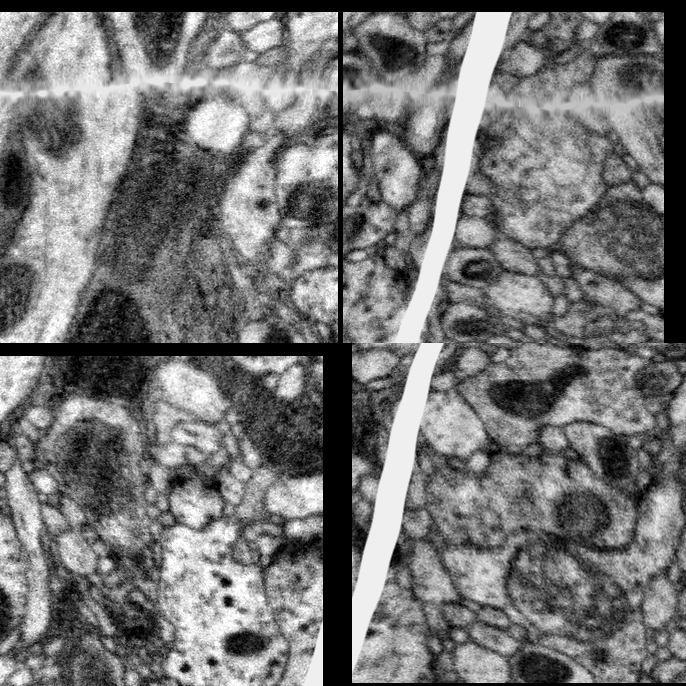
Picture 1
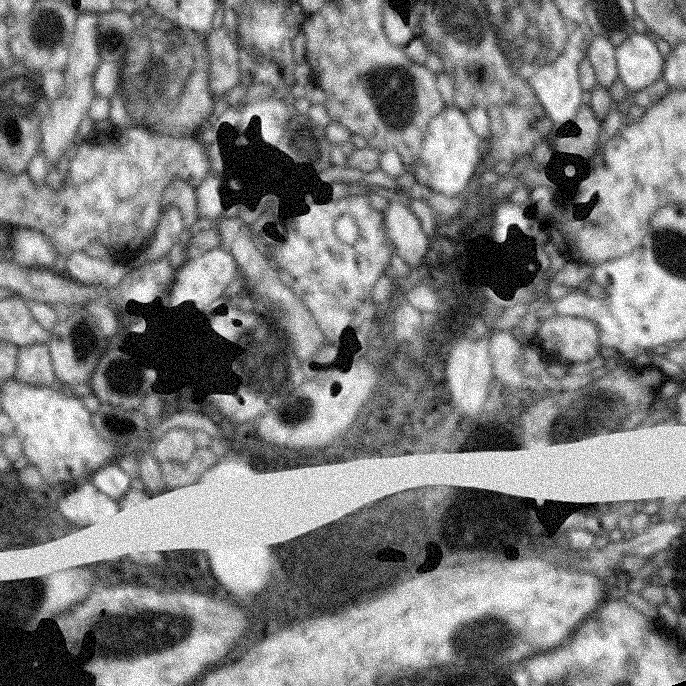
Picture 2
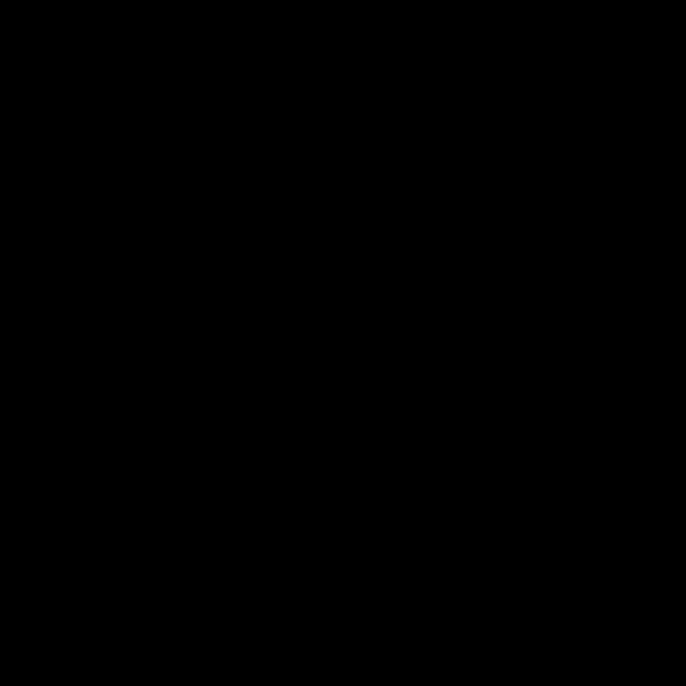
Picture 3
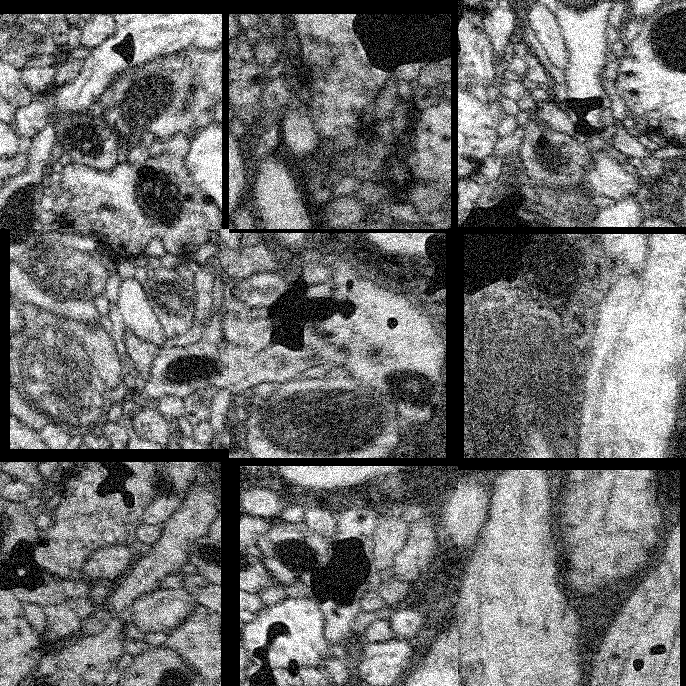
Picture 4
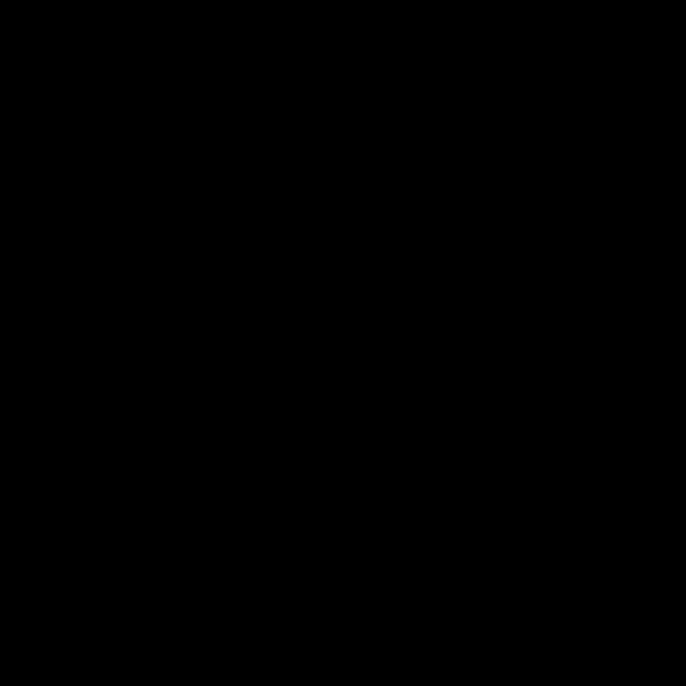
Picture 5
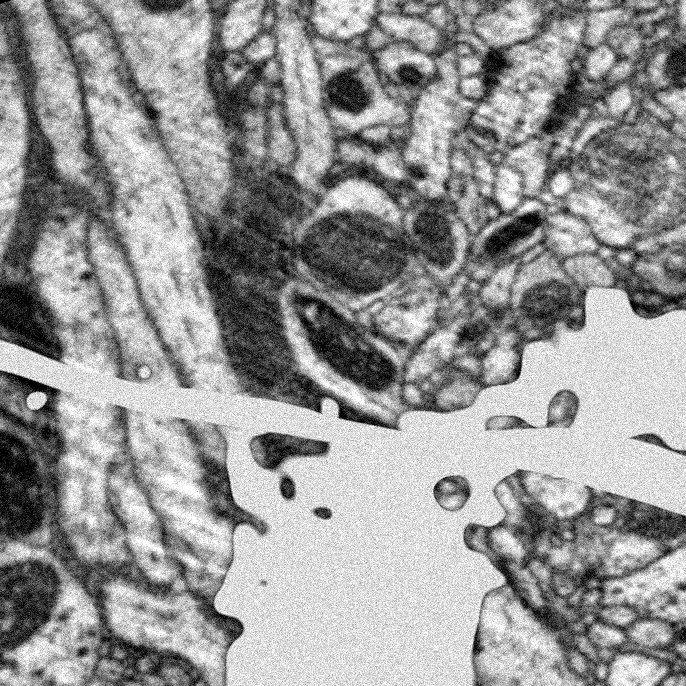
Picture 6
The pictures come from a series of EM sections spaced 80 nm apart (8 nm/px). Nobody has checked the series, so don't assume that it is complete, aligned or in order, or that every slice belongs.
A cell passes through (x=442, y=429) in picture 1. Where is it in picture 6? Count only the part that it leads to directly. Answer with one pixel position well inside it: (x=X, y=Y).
(x=564, y=492)

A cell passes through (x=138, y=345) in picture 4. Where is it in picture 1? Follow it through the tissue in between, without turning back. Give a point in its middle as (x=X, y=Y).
(x=515, y=257)

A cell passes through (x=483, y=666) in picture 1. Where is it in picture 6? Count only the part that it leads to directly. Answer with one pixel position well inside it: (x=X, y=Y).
(x=631, y=676)

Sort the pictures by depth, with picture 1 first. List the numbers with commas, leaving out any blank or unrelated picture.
1, 2, 4, 6

